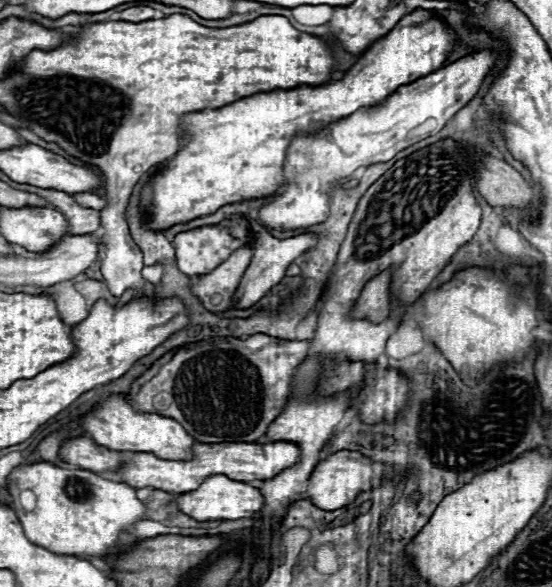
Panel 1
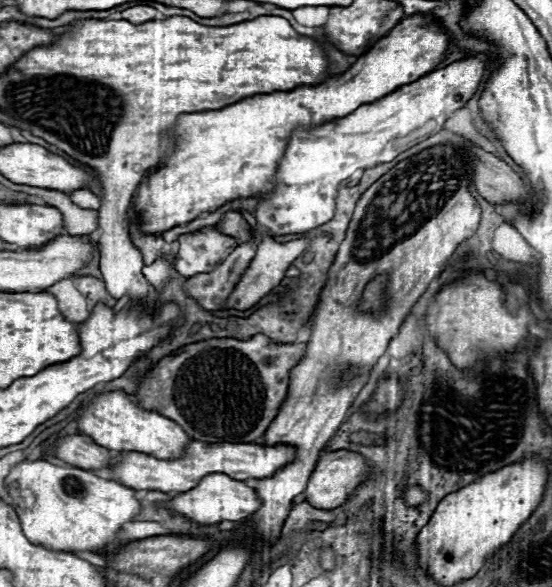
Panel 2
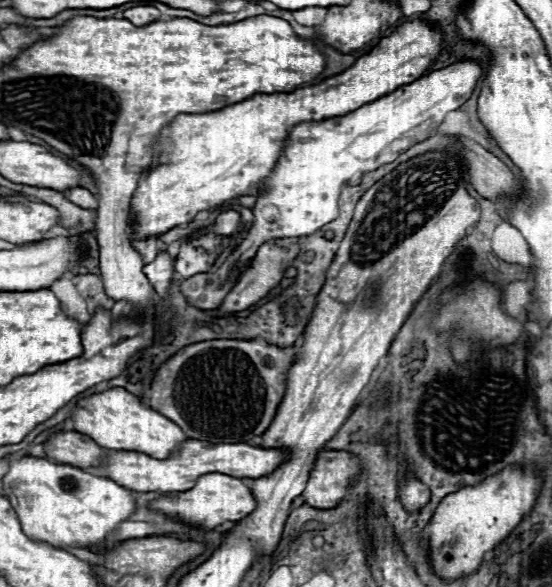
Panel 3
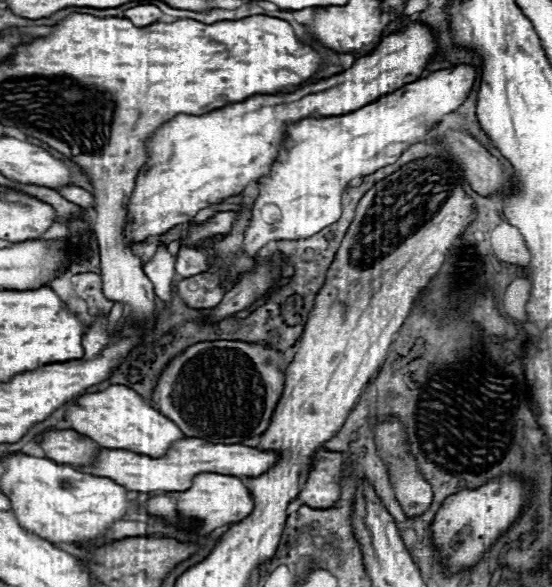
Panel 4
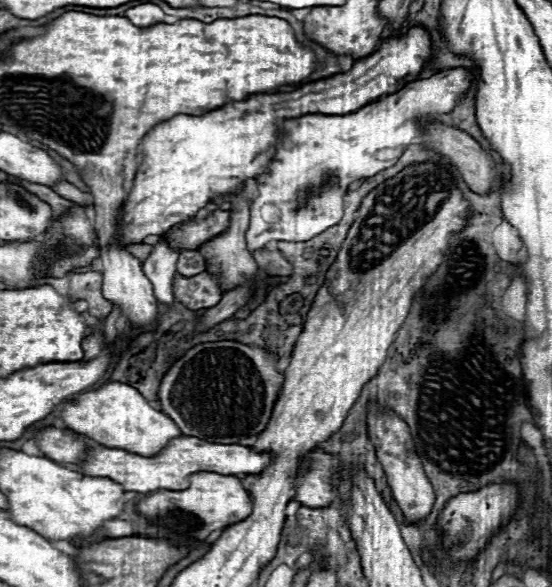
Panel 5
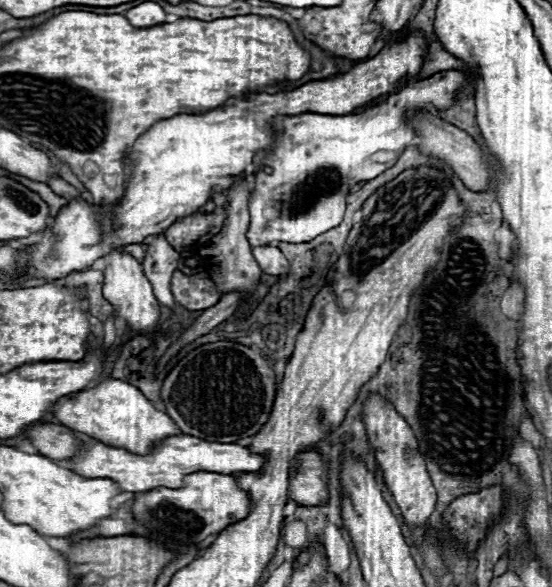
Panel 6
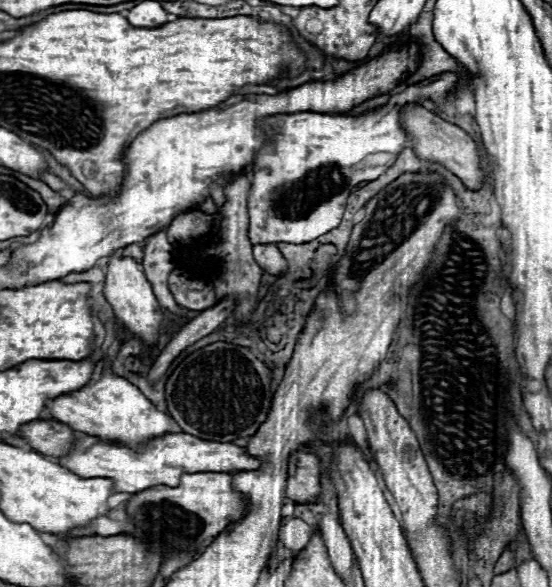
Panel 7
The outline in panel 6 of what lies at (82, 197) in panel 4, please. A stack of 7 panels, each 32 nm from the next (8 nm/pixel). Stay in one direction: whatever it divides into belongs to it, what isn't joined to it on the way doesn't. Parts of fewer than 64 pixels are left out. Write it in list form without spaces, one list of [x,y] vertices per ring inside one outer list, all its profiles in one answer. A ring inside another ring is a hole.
[[[48,178],[48,186],[50,186],[56,194],[60,194],[60,196],[70,196],[70,198],[82,196],[74,186],[70,186],[68,182],[64,182],[62,178]]]

